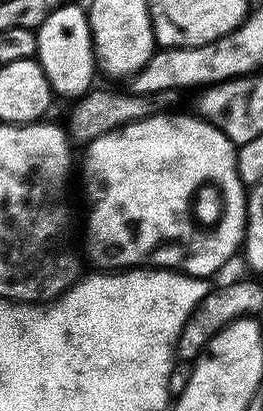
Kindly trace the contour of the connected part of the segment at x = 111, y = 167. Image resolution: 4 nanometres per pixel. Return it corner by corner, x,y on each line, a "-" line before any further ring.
157,114
147,116
146,119
136,120
133,123
125,124
120,130
107,133
105,136
96,137
85,145
86,157
82,160
82,188
86,191
86,256
95,264
98,270
177,270
185,272
188,276
200,276
203,278
213,277
213,272
218,272
234,256
234,251
243,247
246,238
246,208
247,208
247,189
244,187
243,180
238,176
238,158
235,145
230,143
230,139
221,132
219,128
214,128
206,120
191,116
172,116
174,114

